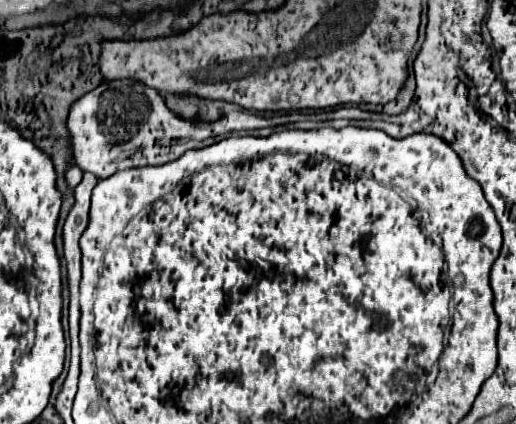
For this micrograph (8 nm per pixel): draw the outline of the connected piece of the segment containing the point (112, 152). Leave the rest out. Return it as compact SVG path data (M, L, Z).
M96 89L88 91L80 99L70 105L66 127L72 145L72 159L82 171L94 173L98 179L106 179L118 169L132 169L130 167L130 143L108 143L106 129L94 129L96 125Z

